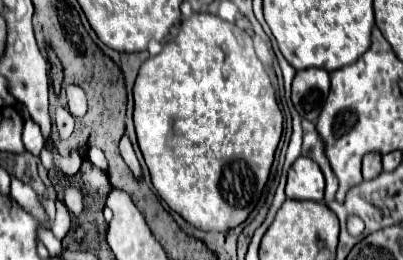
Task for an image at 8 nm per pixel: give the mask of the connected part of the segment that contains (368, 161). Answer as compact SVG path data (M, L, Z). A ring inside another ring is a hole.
M369 154L363 158L363 180L371 180L381 174L381 154Z

